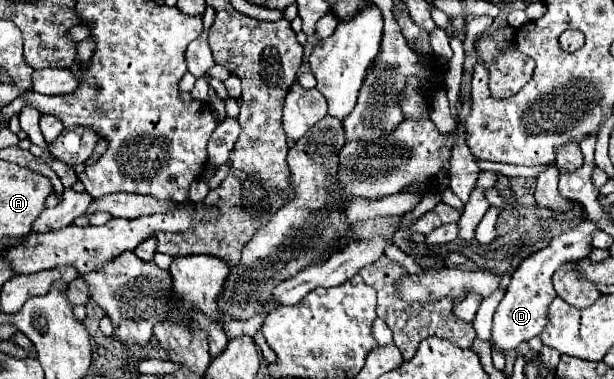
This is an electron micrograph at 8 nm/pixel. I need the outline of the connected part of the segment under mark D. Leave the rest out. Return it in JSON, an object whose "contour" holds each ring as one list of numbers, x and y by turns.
{"contour":[[582,219,578,223,578,227,568,229,560,237,552,239,552,243,546,249,542,249,522,261,522,265,514,271,508,291,494,313,490,340,494,341,494,345,498,349,502,349,502,351,516,349,520,343,530,341,532,337,536,337,544,331,544,327,548,325,548,307,550,307,552,299,556,297,556,291,552,287,552,275,562,263,580,261,582,257,586,257,590,253,594,231,598,231,598,227,590,219]]}

